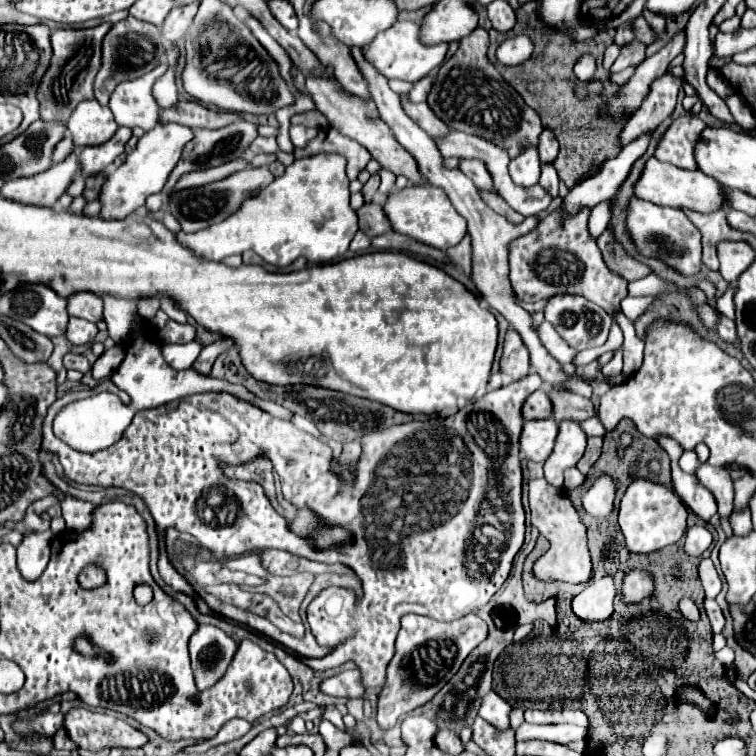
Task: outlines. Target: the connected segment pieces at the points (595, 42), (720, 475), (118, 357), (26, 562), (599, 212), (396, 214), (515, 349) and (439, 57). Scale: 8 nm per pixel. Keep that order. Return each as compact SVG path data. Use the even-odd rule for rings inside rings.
M526 3L516 11L516 27L506 31L506 35L502 35L502 31L494 31L490 29L490 49L488 49L488 59L496 65L496 69L500 71L500 75L522 95L522 99L526 101L528 107L532 107L540 119L544 127L550 127L550 131L554 131L556 141L560 143L560 155L554 161L554 167L560 175L560 181L572 189L576 187L578 179L582 179L582 175L596 175L600 171L600 165L606 163L608 159L612 159L614 155L620 153L622 143L618 143L618 135L622 133L622 127L614 121L604 121L600 119L600 115L596 115L594 119L590 119L590 107L588 107L588 99L580 99L576 95L576 89L582 87L582 81L574 75L574 65L576 61L584 55L590 53L590 49L598 49L602 51L606 47L606 41L602 41L604 37L598 35L596 39L584 41L584 43L576 43L566 35L548 35L536 15L534 15L534 7L536 3ZM518 33L526 33L532 43L534 43L534 55L524 61L522 65L516 67L506 67L502 63L496 61L496 47L512 35Z
M704 463L698 471L696 477L706 483L706 487L714 493L716 503L718 503L718 515L730 515L732 513L732 499L734 499L734 489L732 489L732 477L726 467L712 467Z
M114 345L112 348L105 350L92 367L93 378L97 381L109 378L118 368L124 357L124 349L118 345Z
M49 529L44 533L28 531L16 549L18 571L24 579L36 579L50 559L50 545L54 534Z
M606 199L606 201L602 201L602 203L598 203L594 209L592 209L592 213L590 213L590 233L592 233L592 237L598 237L606 227L608 227L608 223L610 223L610 219L612 219L612 199Z
M408 185L400 191L394 191L388 195L388 201L384 205L384 213L392 223L392 229L402 235L410 235L416 241L422 241L426 245L432 245L436 249L450 249L458 241L464 239L466 231L466 219L452 207L450 199L446 199L446 193L440 187L434 185Z
M510 327L506 341L504 341L504 353L502 353L503 384L508 385L530 373L530 361L528 351L520 339L520 335Z
M396 21L392 27L388 27L386 31L380 31L374 37L374 41L364 51L364 57L386 79L402 79L402 81L416 83L444 61L446 51L448 51L446 43L440 43L440 45L418 43L418 25L416 23Z

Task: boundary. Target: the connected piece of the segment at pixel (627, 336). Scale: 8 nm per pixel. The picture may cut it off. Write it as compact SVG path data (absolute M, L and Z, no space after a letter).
M622 313L616 317L616 323L622 327L624 331L624 373L626 375L634 375L634 371L638 371L642 367L642 355L644 355L644 339L640 339L634 331L634 323L628 321Z

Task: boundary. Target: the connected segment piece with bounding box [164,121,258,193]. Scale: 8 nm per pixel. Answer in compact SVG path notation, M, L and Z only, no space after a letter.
M236 121L224 129L218 131L210 131L210 129L196 129L194 131L194 139L190 143L186 143L184 151L182 151L182 159L178 161L178 167L174 167L174 171L170 173L170 179L164 187L164 193L172 191L174 183L180 179L180 175L196 171L196 169L208 169L208 167L218 167L224 165L232 159L242 157L242 153L250 147L250 143L258 137L258 125L248 123L248 121Z

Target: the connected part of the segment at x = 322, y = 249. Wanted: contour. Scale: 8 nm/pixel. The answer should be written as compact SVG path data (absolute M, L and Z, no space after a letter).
M312 155L296 159L264 191L246 199L242 207L224 223L196 233L178 233L178 241L202 255L202 259L222 261L246 249L258 253L266 263L286 267L300 255L310 263L330 263L340 259L358 231L358 217L350 207L346 159L342 155Z

